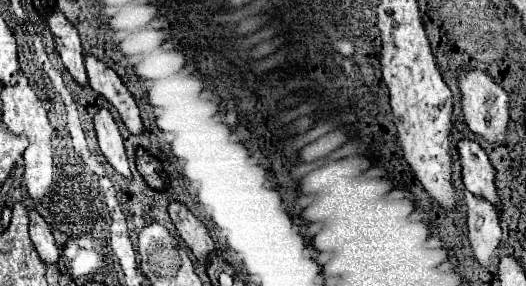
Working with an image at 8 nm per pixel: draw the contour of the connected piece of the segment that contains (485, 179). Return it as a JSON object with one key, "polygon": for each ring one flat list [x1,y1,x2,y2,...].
{"polygon":[[460,140,456,144,456,150,460,156,462,180,466,190,470,190,472,194,484,194,484,198,488,198,496,208,500,208,500,200,494,188,496,170,492,168,480,144,476,140]]}

